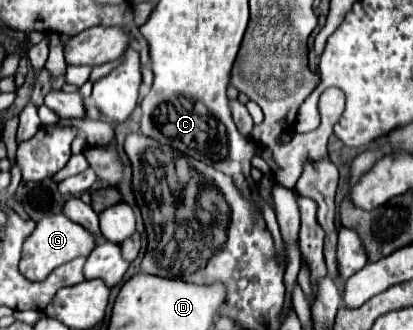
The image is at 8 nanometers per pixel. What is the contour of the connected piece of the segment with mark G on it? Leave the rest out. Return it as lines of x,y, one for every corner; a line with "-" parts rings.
62,213
52,215
48,219
38,221
34,233
26,239
22,249
22,259
20,259
20,273
30,281
42,281
58,265
64,265
76,257
88,257
96,245
98,241
88,229
84,229
82,225
76,225
74,221
68,221

